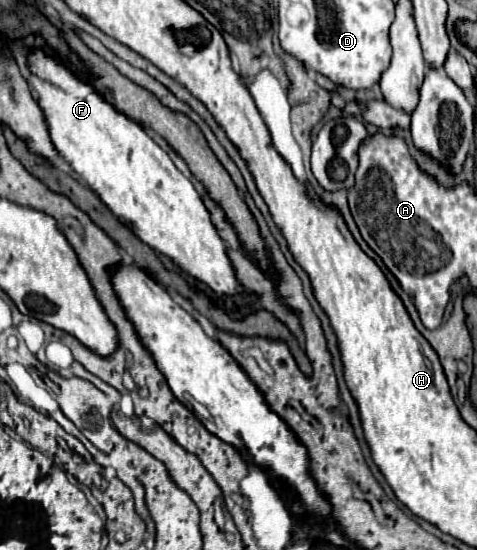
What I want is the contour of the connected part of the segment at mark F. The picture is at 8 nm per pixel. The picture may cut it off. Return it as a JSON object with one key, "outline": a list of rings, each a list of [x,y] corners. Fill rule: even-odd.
{"outline":[[[43,51],[29,53],[27,67],[31,73],[31,83],[39,93],[39,107],[45,113],[53,145],[57,147],[59,155],[91,185],[91,189],[113,211],[113,215],[123,225],[127,225],[143,243],[163,255],[169,255],[179,269],[211,287],[217,295],[233,297],[243,291],[235,275],[233,263],[227,257],[225,241],[223,237],[219,237],[219,231],[211,221],[211,213],[207,213],[203,195],[195,189],[193,181],[175,165],[167,149],[161,147],[133,119],[115,111],[113,105],[109,105],[101,95],[97,95],[89,83],[83,83],[81,77],[77,77],[59,61],[47,57]]]}

